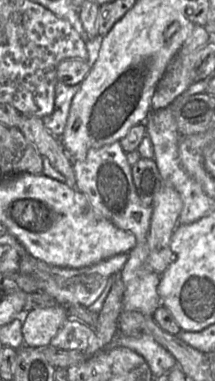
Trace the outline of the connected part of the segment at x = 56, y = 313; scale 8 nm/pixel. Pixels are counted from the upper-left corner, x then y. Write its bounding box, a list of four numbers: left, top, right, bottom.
[22,305,69,348]

